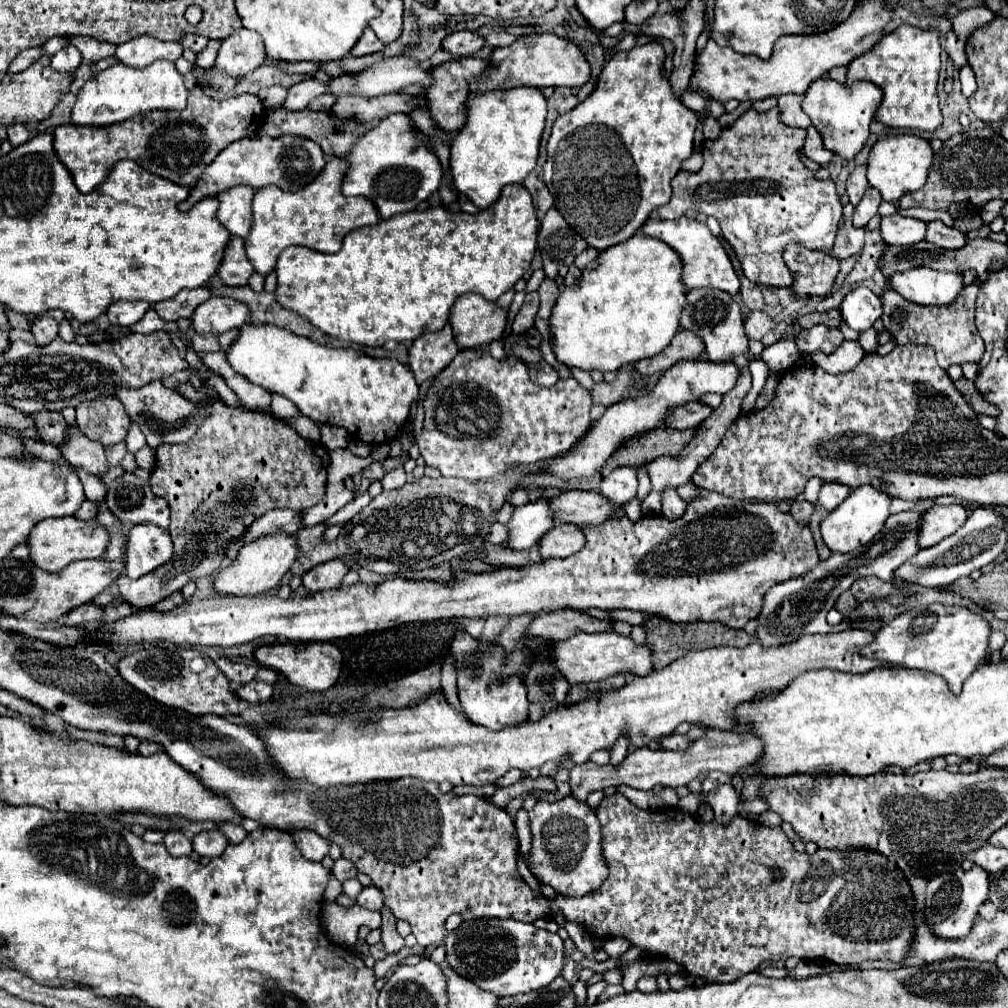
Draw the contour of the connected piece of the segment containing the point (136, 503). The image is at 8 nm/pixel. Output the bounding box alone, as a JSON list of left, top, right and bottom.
[106,473,170,529]

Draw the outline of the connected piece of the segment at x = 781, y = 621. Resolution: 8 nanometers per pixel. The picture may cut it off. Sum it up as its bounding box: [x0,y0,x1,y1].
[754,513,920,647]

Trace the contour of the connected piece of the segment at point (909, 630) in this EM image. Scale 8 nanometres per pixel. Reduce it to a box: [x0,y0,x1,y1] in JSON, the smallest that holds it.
[860,605,990,695]

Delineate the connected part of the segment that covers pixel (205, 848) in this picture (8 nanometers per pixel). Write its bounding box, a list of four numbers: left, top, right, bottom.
[192,829,228,857]

